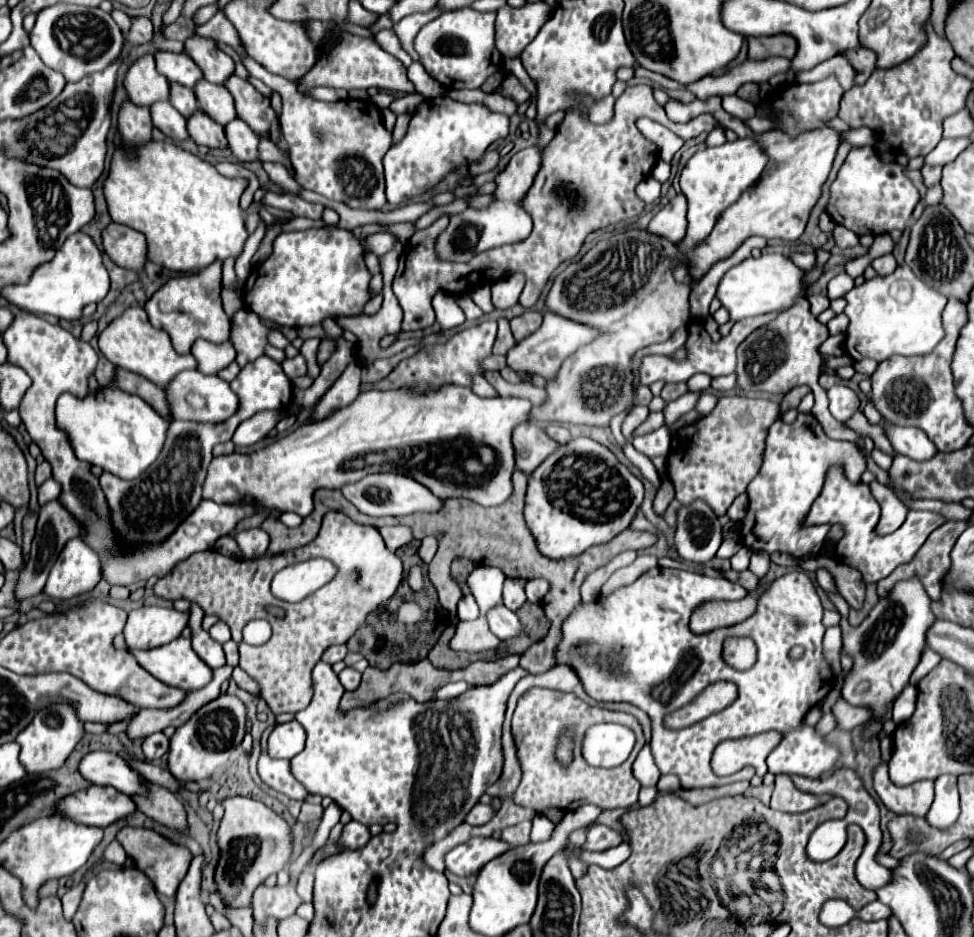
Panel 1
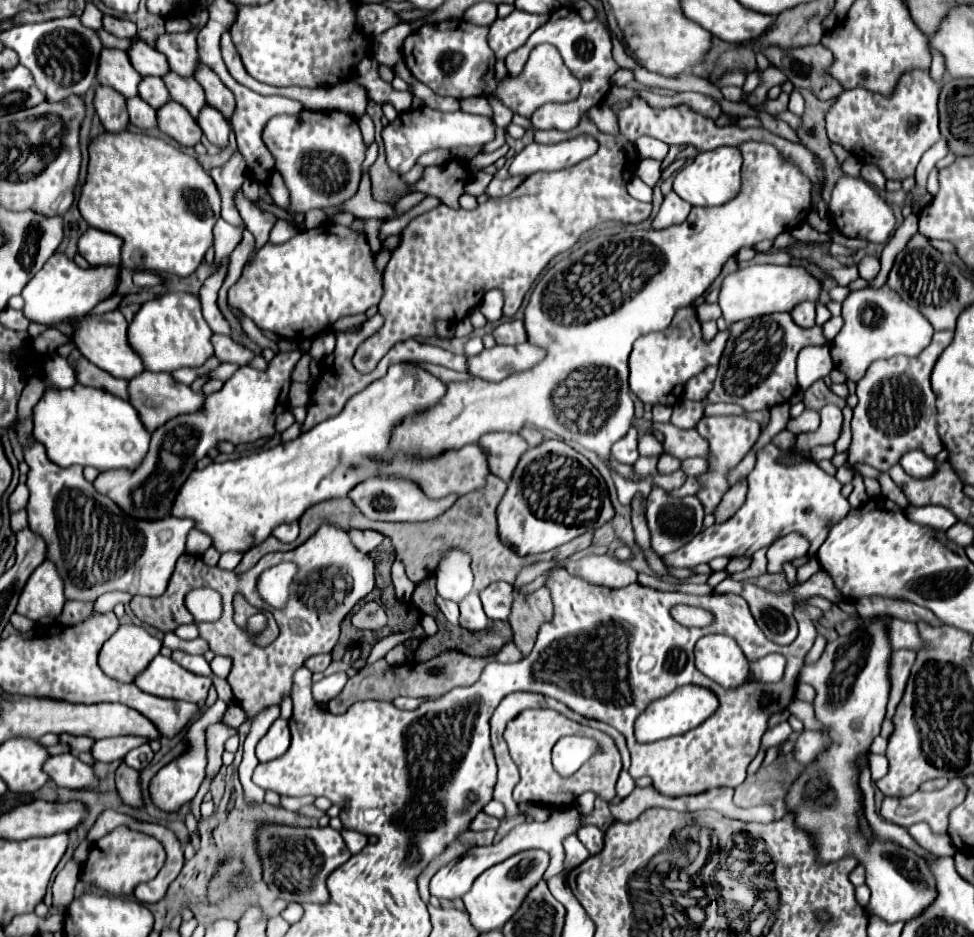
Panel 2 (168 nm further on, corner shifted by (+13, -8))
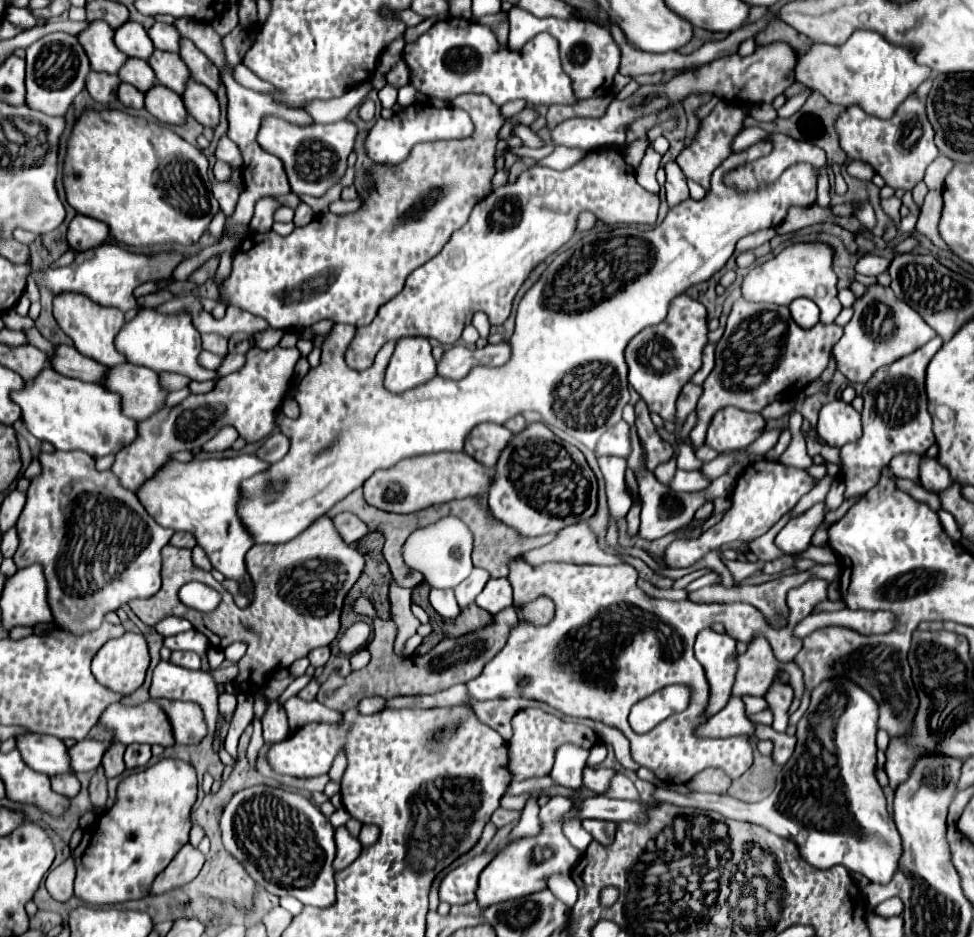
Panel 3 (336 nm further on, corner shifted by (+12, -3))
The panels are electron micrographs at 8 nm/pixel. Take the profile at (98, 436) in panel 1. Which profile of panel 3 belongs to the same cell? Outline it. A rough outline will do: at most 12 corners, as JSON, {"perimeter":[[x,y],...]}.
{"perimeter":[[45,367],[13,393],[25,427],[93,459],[137,439],[121,397]]}

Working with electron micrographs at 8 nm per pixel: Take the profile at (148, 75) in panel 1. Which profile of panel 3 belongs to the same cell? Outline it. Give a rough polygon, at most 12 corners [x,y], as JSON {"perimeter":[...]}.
{"perimeter":[[93,21],[79,41],[93,71],[117,75],[127,57],[115,31]]}

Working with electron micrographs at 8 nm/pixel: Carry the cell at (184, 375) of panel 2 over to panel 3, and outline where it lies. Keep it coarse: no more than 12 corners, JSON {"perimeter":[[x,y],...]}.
{"perimeter":[[161,373],[161,385],[177,391],[189,385],[189,377],[179,373]]}

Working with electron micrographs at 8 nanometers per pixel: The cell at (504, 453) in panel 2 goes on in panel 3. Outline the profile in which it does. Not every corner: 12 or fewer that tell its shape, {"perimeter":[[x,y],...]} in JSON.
{"perimeter":[[483,423],[469,433],[463,451],[493,469],[513,433]]}

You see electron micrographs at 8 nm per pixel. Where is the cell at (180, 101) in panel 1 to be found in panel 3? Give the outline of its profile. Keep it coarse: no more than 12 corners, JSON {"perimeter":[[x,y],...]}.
{"perimeter":[[127,59],[119,79],[143,93],[157,85],[147,61]]}

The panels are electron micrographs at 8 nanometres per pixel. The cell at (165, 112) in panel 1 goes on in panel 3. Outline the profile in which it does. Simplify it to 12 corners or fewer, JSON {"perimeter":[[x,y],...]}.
{"perimeter":[[129,83],[117,95],[125,107],[143,109],[145,95]]}

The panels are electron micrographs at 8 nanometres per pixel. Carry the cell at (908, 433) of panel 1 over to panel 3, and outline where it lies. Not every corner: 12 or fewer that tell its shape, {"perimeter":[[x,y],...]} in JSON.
{"perimeter":[[927,455],[921,457],[919,479],[927,491],[951,485],[949,471]]}

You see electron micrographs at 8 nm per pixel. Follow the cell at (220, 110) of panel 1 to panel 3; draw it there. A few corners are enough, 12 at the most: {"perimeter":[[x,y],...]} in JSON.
{"perimeter":[[155,51],[149,59],[157,81],[183,95],[191,77],[175,53]]}

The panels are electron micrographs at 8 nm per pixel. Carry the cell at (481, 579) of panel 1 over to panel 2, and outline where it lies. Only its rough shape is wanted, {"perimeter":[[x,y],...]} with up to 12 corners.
{"perimeter":[[444,552],[434,570],[438,596],[460,602],[472,592],[470,554]]}

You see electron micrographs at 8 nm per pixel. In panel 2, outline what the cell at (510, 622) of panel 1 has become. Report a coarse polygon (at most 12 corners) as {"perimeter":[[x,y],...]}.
{"perimeter":[[476,592],[460,604],[460,626],[484,630],[488,618]]}

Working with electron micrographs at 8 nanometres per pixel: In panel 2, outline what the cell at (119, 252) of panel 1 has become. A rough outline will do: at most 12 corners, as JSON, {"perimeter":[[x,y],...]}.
{"perimeter":[[88,228],[78,252],[92,266],[120,264],[122,242],[110,232]]}

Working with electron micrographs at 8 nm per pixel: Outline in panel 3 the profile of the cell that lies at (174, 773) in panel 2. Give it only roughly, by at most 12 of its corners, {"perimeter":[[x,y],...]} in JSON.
{"perimeter":[[195,769],[123,779],[73,851],[75,897],[145,897],[189,841]]}

